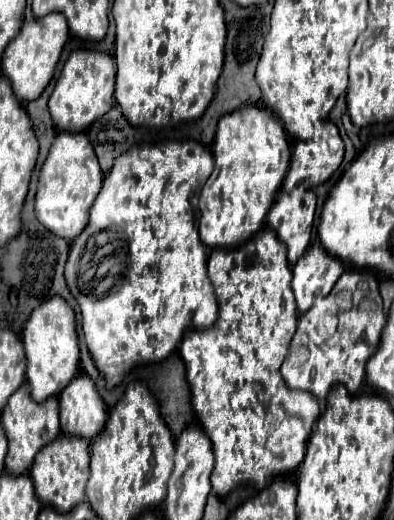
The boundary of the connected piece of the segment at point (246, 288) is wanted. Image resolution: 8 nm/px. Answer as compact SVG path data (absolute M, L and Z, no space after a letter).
M262 229L254 235L254 239L250 239L242 249L214 249L210 259L208 259L208 277L210 277L210 283L214 287L214 293L216 293L216 299L218 299L218 321L214 323L214 327L210 329L204 329L204 331L188 331L180 343L180 355L184 359L184 365L186 365L186 377L188 377L188 383L190 383L190 389L192 389L192 405L194 405L194 411L198 415L198 421L200 421L200 427L204 429L204 433L208 435L208 439L212 441L212 451L214 451L214 457L216 457L216 465L214 465L214 471L212 471L212 493L218 493L218 497L226 497L226 493L230 493L232 489L236 489L238 485L254 485L258 491L262 487L266 487L270 483L270 479L276 479L280 475L290 475L298 469L298 465L302 463L304 455L306 455L306 443L308 443L308 437L312 433L312 427L316 423L316 419L320 417L320 403L318 399L312 395L312 393L306 393L306 391L294 391L286 385L286 381L282 381L282 375L280 375L280 365L282 361L286 359L286 353L288 353L288 347L290 347L290 341L296 333L296 325L298 325L298 307L296 307L296 301L294 301L294 293L292 293L292 267L286 259L286 247L278 241L276 233L272 229Z

